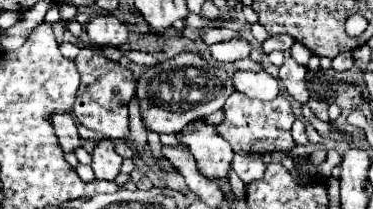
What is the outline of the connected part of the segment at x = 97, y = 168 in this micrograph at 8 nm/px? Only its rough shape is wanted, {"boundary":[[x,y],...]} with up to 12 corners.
{"boundary":[[99,141],[91,153],[95,179],[113,181],[123,159],[113,141]]}

